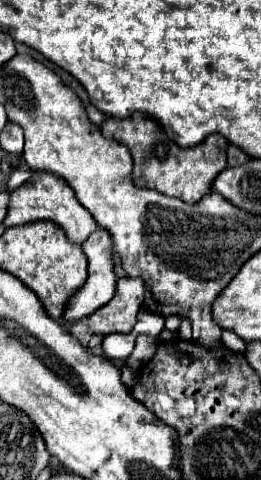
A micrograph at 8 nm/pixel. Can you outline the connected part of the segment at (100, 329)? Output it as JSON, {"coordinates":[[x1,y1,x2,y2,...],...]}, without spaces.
{"coordinates":[[119,279,113,299,89,315,89,331,101,337,111,333,129,333,143,305,143,293,145,283,141,279]]}

